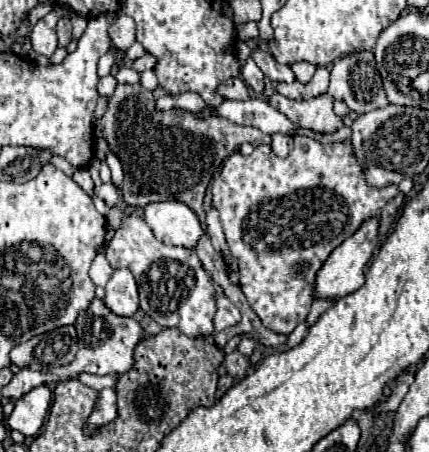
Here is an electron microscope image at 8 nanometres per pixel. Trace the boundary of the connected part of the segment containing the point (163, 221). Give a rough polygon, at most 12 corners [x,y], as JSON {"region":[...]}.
{"region":[[177,200],[147,204],[143,218],[167,246],[195,248],[195,212]]}

